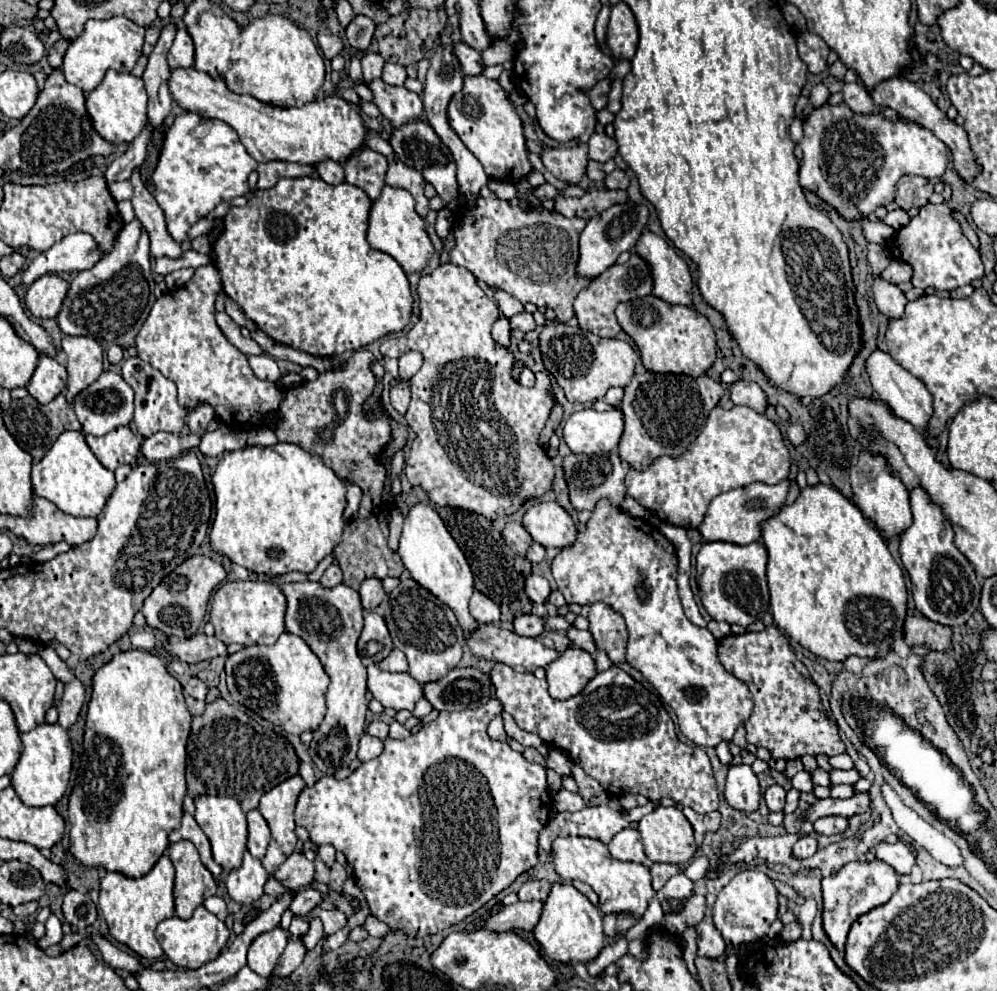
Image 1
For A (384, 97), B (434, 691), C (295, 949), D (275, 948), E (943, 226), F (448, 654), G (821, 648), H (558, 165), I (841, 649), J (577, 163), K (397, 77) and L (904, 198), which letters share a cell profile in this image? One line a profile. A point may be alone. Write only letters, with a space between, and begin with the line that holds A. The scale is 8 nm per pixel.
A
B
C
D
E
F
G I
H J
K
L

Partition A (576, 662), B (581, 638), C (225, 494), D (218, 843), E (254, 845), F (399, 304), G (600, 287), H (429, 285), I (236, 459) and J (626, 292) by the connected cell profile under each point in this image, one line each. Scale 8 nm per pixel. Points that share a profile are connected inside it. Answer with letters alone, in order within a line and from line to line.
A
B
C I
D
E
F
G J
H

